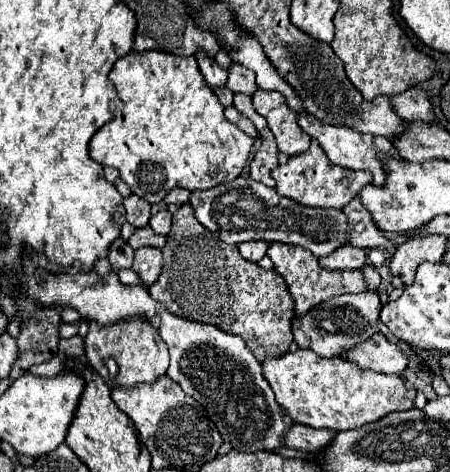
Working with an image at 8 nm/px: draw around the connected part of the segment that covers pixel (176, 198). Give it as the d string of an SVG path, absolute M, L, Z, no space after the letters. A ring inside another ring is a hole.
M173 188L167 196L165 196L165 204L177 204L177 206L181 206L181 204L185 204L185 202L189 202L189 190L185 190L185 188Z

